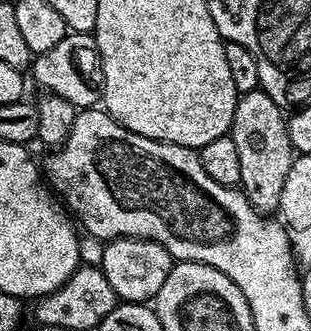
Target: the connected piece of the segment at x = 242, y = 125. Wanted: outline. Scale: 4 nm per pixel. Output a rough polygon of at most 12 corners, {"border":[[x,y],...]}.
{"border":[[267,92],[237,97],[228,135],[240,190],[276,212],[295,158],[286,112]]}

